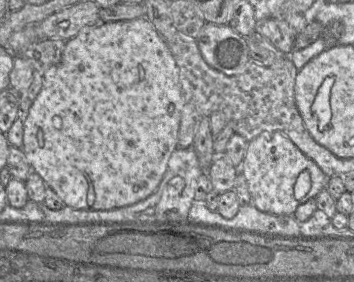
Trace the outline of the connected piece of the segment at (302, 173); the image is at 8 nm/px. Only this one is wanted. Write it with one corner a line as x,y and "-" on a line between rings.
265,131
249,141
239,173
247,181
254,206
273,215
293,215
298,206
325,189
330,178
279,131

